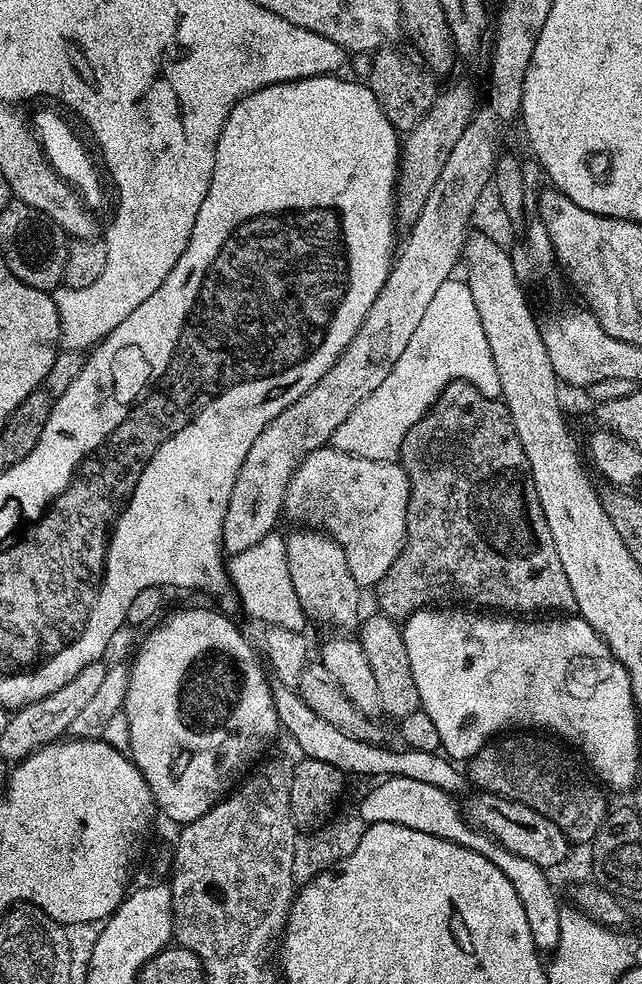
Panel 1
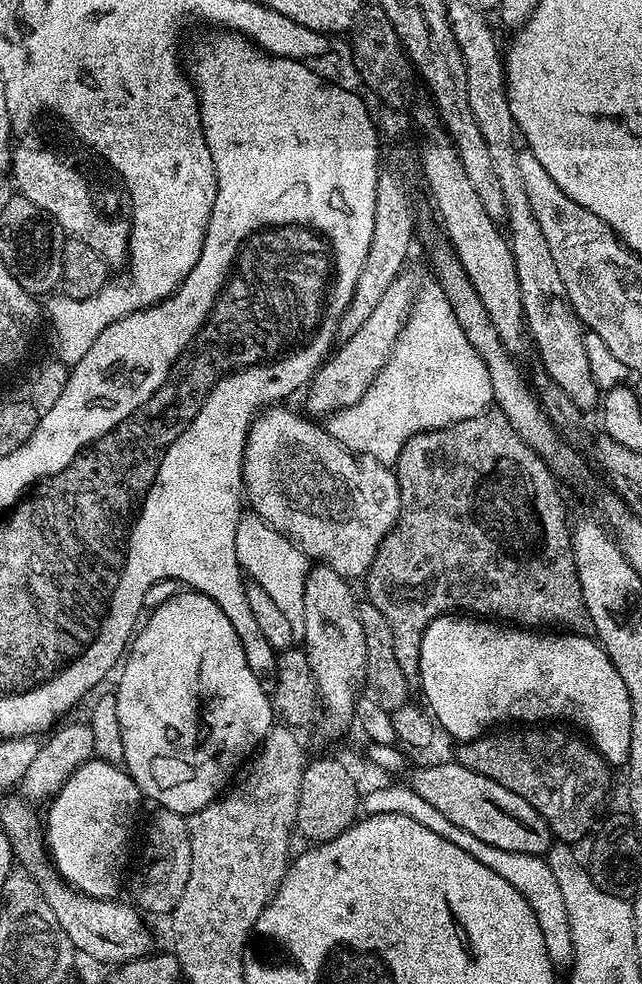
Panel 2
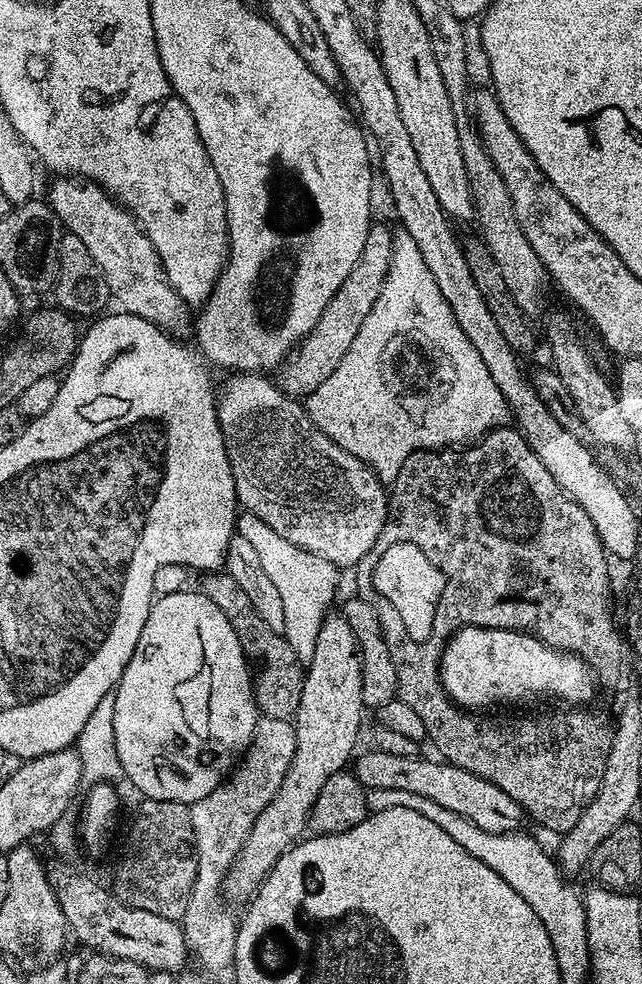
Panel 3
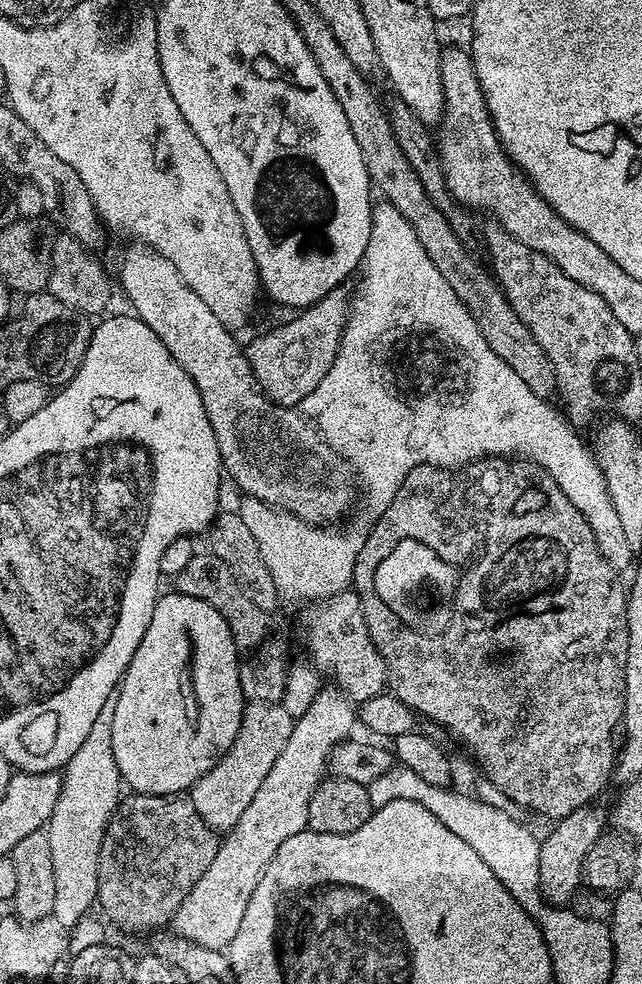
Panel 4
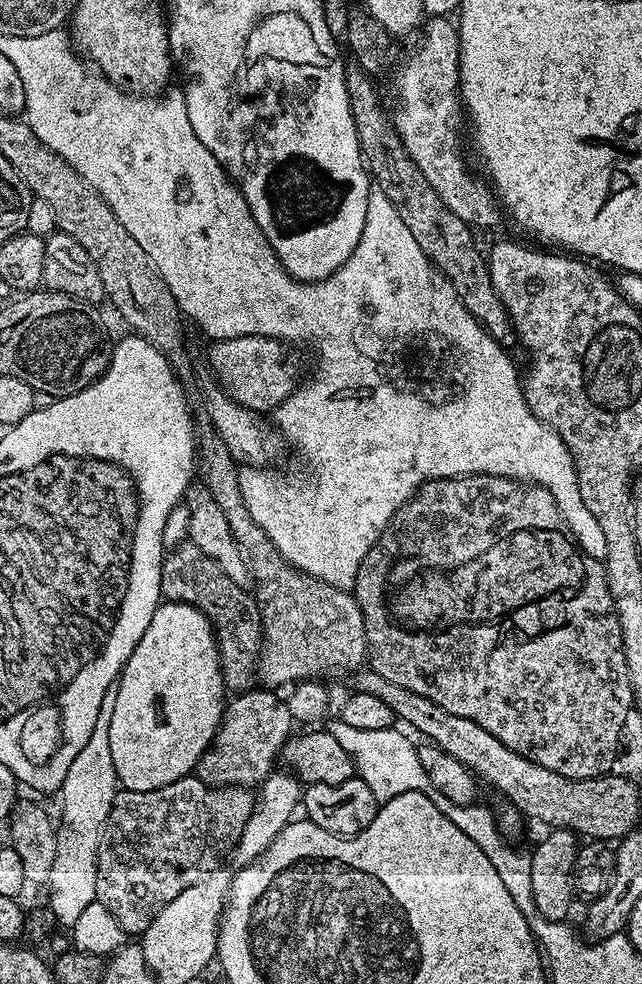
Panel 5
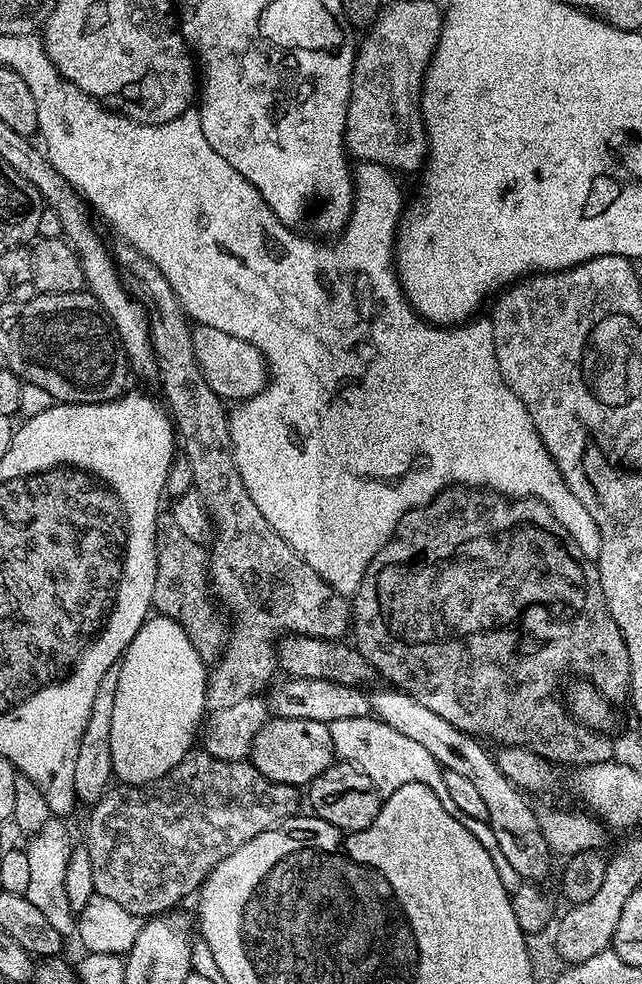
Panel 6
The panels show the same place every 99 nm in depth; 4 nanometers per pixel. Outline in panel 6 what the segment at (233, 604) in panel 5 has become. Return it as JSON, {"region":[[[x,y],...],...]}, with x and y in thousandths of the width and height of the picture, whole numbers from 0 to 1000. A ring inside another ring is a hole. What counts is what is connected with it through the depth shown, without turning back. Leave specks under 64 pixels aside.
{"region":[[[251,522],[243,526],[243,586],[237,616],[249,626],[277,632],[283,640],[290,640],[290,648],[302,652],[302,661],[308,661],[319,676],[338,674],[349,666],[358,642],[330,605],[324,587],[324,561],[290,547],[290,543],[277,539],[277,530],[271,530],[265,522]]]}

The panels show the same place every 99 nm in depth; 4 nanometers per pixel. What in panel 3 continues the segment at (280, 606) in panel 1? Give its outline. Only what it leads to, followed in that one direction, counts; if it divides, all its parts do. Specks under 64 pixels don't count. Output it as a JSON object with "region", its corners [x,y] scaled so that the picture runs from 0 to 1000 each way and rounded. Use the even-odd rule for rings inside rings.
{"region":[[[388,520],[372,521],[368,541],[377,547],[383,547],[389,555],[396,555],[408,579],[414,579],[416,586],[421,587],[421,591],[427,591],[433,605],[439,607],[439,621],[445,624],[441,645],[449,647],[458,665],[464,665],[470,673],[486,671],[489,652],[495,650],[495,640],[516,619],[511,617],[523,606],[523,592],[528,591],[531,582],[522,573],[508,571],[508,567],[460,557],[456,553],[445,551],[445,547],[427,543],[421,535],[414,535],[400,524]]]}

